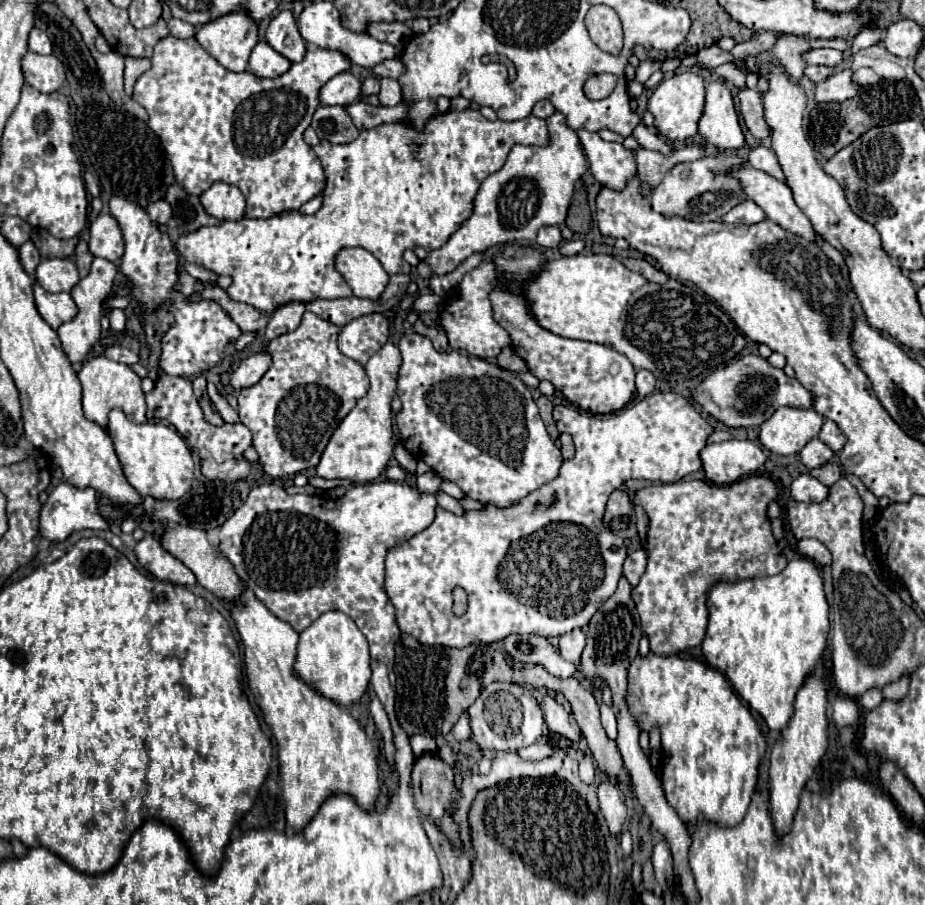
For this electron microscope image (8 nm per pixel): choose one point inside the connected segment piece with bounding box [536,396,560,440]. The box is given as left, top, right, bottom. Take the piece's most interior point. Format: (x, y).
(545, 405)

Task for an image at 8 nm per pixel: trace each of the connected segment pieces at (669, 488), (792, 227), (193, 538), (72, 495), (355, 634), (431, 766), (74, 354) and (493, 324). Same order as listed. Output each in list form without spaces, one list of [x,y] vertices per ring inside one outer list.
[[[752,474],[752,476],[746,476],[746,478],[740,478],[738,482],[734,484],[726,484],[726,486],[718,486],[718,484],[710,484],[710,482],[704,482],[704,480],[680,480],[680,482],[670,482],[670,484],[654,484],[654,486],[648,486],[648,488],[642,488],[634,494],[634,504],[636,506],[642,506],[644,512],[648,514],[648,538],[646,538],[646,554],[648,554],[648,566],[646,566],[646,572],[642,574],[640,582],[632,588],[632,600],[636,604],[636,610],[640,614],[640,626],[642,626],[642,632],[644,636],[648,638],[650,642],[650,650],[658,656],[672,656],[672,654],[678,654],[686,648],[694,648],[694,646],[700,646],[702,640],[704,640],[704,634],[706,634],[706,624],[708,624],[708,610],[706,610],[706,592],[708,592],[708,586],[712,586],[712,582],[718,582],[720,578],[754,578],[754,576],[772,576],[772,574],[778,574],[780,570],[784,570],[786,566],[786,556],[780,552],[778,548],[778,542],[772,534],[772,528],[770,528],[770,520],[768,520],[768,504],[772,500],[776,500],[778,496],[778,484],[768,478],[768,476],[762,476],[762,474]]]
[[[752,166],[738,170],[736,176],[740,178],[746,196],[750,200],[754,200],[766,212],[768,220],[772,220],[772,222],[780,224],[784,230],[804,236],[812,242],[818,238],[810,220],[804,216],[804,212],[794,202],[792,190],[784,182],[778,182],[776,178],[764,174],[762,170],[756,170]]]
[[[166,526],[166,534],[162,536],[162,546],[172,556],[182,560],[194,572],[194,576],[198,578],[198,584],[214,592],[218,598],[236,598],[240,594],[242,586],[240,586],[238,574],[234,572],[232,564],[208,544],[204,530],[192,530],[188,526]]]
[[[60,482],[48,496],[48,500],[42,506],[40,512],[40,534],[42,538],[50,540],[50,542],[62,542],[66,540],[72,532],[76,530],[84,530],[84,528],[92,528],[92,530],[108,530],[106,520],[100,514],[98,508],[98,498],[96,492],[92,488],[84,488],[78,490],[66,482]]]
[[[338,610],[324,612],[300,634],[294,668],[298,676],[320,694],[342,706],[350,706],[362,698],[370,682],[368,642],[350,616]]]
[[[424,754],[416,758],[412,770],[416,808],[420,814],[426,814],[432,820],[436,820],[438,826],[458,846],[456,824],[450,818],[450,806],[458,798],[452,780],[454,780],[452,768],[444,764],[438,756]]]
[[[94,258],[92,268],[88,272],[86,278],[82,278],[74,288],[72,288],[72,300],[78,306],[78,314],[62,324],[58,328],[58,338],[62,342],[62,348],[66,352],[66,356],[70,358],[70,362],[74,366],[80,366],[80,362],[88,356],[88,352],[92,350],[92,346],[96,344],[96,338],[100,338],[100,316],[102,316],[102,302],[104,298],[112,292],[114,286],[114,276],[116,276],[116,266],[104,258]]]
[[[484,260],[480,266],[464,274],[462,282],[456,288],[456,294],[452,294],[444,303],[440,312],[440,326],[444,328],[452,350],[466,350],[472,356],[492,360],[500,354],[502,348],[512,344],[508,332],[494,320],[490,292],[494,290],[496,282],[502,284],[496,264],[492,260]]]

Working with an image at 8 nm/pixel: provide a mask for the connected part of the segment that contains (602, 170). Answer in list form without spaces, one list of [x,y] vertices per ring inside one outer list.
[[[580,128],[576,130],[576,134],[590,162],[594,178],[612,190],[622,190],[626,180],[636,172],[634,154],[618,142],[602,140],[596,132]]]

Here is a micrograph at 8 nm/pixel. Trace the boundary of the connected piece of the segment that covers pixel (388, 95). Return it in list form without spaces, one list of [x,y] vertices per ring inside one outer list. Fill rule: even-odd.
[[[382,78],[380,80],[380,94],[378,94],[378,100],[382,106],[396,106],[398,102],[402,102],[402,90],[400,90],[400,84],[392,78]]]

